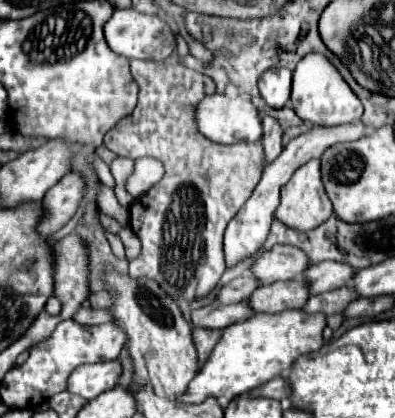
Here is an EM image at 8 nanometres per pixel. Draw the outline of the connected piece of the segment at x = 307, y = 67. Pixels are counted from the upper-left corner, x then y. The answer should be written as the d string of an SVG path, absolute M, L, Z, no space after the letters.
M310 53L296 65L292 81L292 109L302 121L310 121L312 125L322 125L322 127L346 125L360 121L362 117L360 99L352 93L352 89L336 71L336 67L320 53Z

